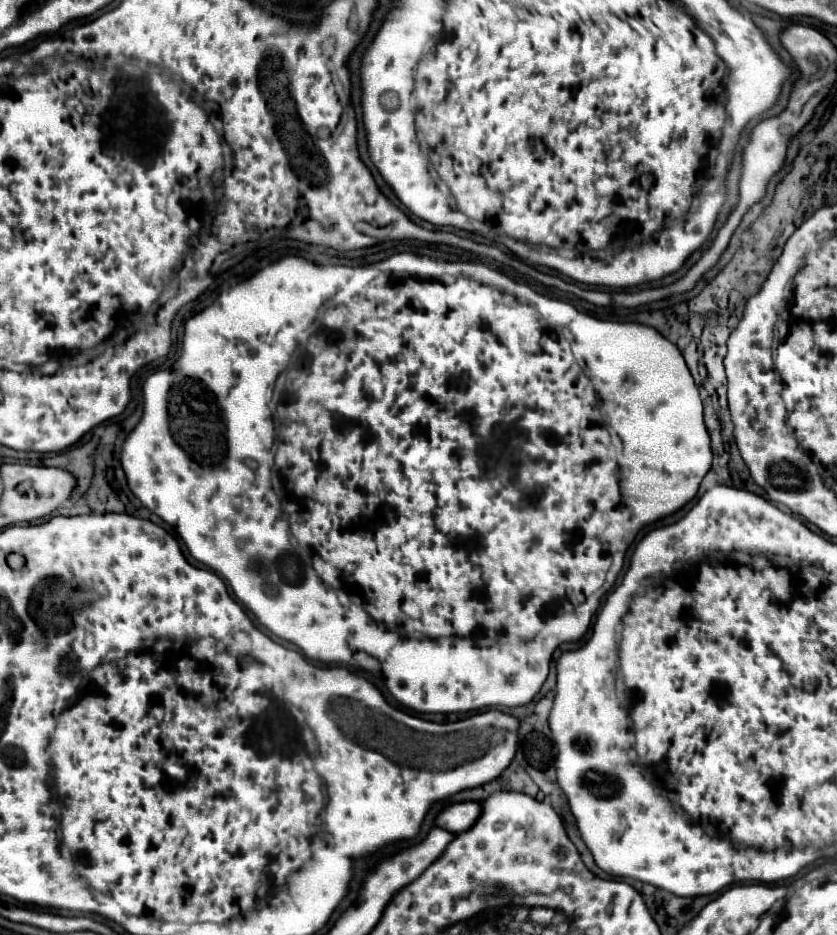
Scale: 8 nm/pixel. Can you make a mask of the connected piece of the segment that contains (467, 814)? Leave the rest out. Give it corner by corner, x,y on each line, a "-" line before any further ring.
475,801
469,803
453,803
447,805
439,815
437,815
437,825
451,831
451,833
463,833
469,831
475,825
475,819
481,815
481,805

